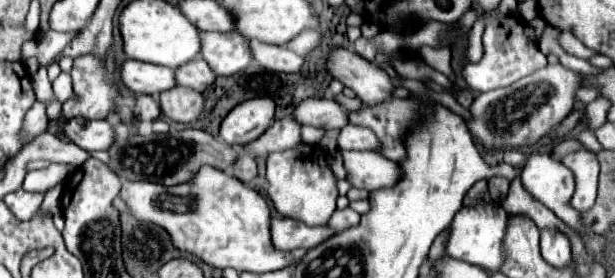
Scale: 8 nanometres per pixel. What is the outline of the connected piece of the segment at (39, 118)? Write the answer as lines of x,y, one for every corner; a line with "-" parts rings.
35,103
27,115
25,115
25,121
23,121
23,143
31,143
37,135
41,135
45,129
47,129
47,113
45,113
45,105
43,103

